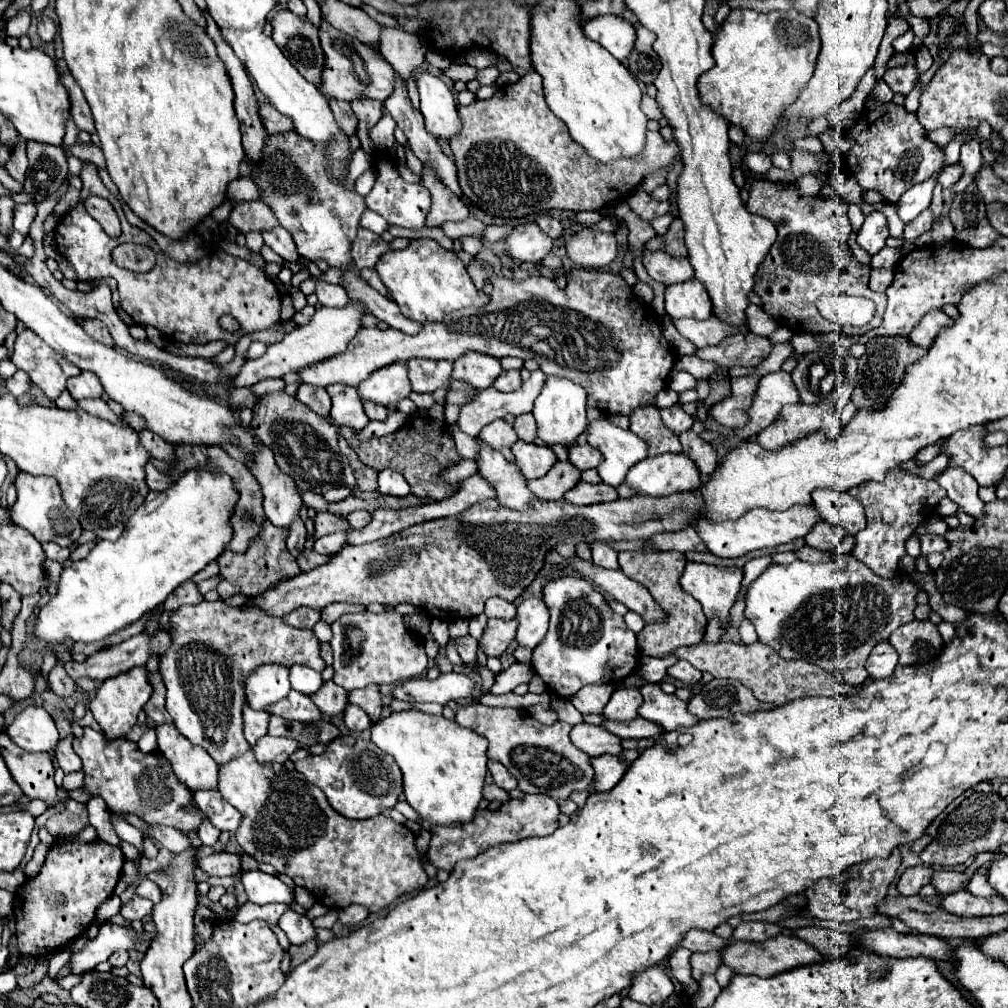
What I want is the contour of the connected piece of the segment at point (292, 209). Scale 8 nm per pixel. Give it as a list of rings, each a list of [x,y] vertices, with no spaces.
[[[295,132],[269,136],[263,154],[265,158],[255,170],[243,160],[241,176],[255,180],[263,192],[263,202],[273,208],[279,224],[293,236],[303,258],[311,262],[325,260],[333,268],[347,270],[351,266],[351,242],[359,228],[365,200],[357,192],[339,186],[327,170],[327,154]]]

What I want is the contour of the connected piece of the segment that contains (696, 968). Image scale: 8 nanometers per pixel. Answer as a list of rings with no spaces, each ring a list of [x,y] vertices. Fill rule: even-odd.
[[[713,950],[713,952],[695,952],[695,954],[691,956],[693,978],[695,978],[697,982],[699,982],[699,978],[705,976],[705,974],[715,974],[719,966],[721,966],[719,950]]]

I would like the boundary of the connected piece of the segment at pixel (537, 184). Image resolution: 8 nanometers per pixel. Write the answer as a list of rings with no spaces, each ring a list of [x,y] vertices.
[[[529,70],[519,78],[519,82],[501,86],[489,100],[475,100],[469,106],[459,108],[463,128],[451,140],[453,158],[459,170],[459,184],[463,194],[481,208],[483,212],[499,218],[519,218],[521,214],[539,214],[543,210],[601,210],[605,206],[625,202],[627,194],[631,194],[643,178],[673,158],[679,156],[679,148],[675,142],[665,142],[659,132],[647,132],[647,142],[643,148],[643,158],[637,160],[619,160],[619,162],[595,162],[577,142],[571,140],[567,126],[549,110],[543,98],[541,76],[535,70]]]

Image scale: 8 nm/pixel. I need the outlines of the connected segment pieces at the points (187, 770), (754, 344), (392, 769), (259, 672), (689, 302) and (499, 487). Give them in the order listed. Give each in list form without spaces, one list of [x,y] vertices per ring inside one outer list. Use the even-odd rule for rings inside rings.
[[[163,724],[155,728],[157,750],[171,762],[173,772],[189,790],[209,790],[217,786],[217,764],[199,746],[191,744],[173,724]]]
[[[753,332],[749,334],[737,334],[737,336],[727,336],[715,346],[705,346],[697,350],[697,356],[703,360],[717,362],[723,368],[731,366],[757,366],[761,360],[767,358],[771,352],[771,340],[757,336]]]
[[[339,736],[325,748],[323,754],[297,760],[295,770],[301,772],[307,782],[325,792],[331,808],[351,820],[373,818],[383,810],[393,808],[403,794],[403,776],[397,762],[389,754],[381,752],[371,740]]]
[[[259,666],[245,678],[247,704],[255,710],[263,710],[267,704],[285,698],[289,690],[289,670],[283,666]]]
[[[691,278],[691,282],[665,288],[665,310],[671,318],[707,320],[711,316],[713,304],[707,288],[697,278]]]
[[[481,442],[479,452],[479,474],[487,478],[495,490],[497,490],[497,502],[513,508],[513,510],[525,510],[535,496],[527,488],[527,480],[519,472],[519,468],[503,458],[503,454],[497,454],[489,446]]]

